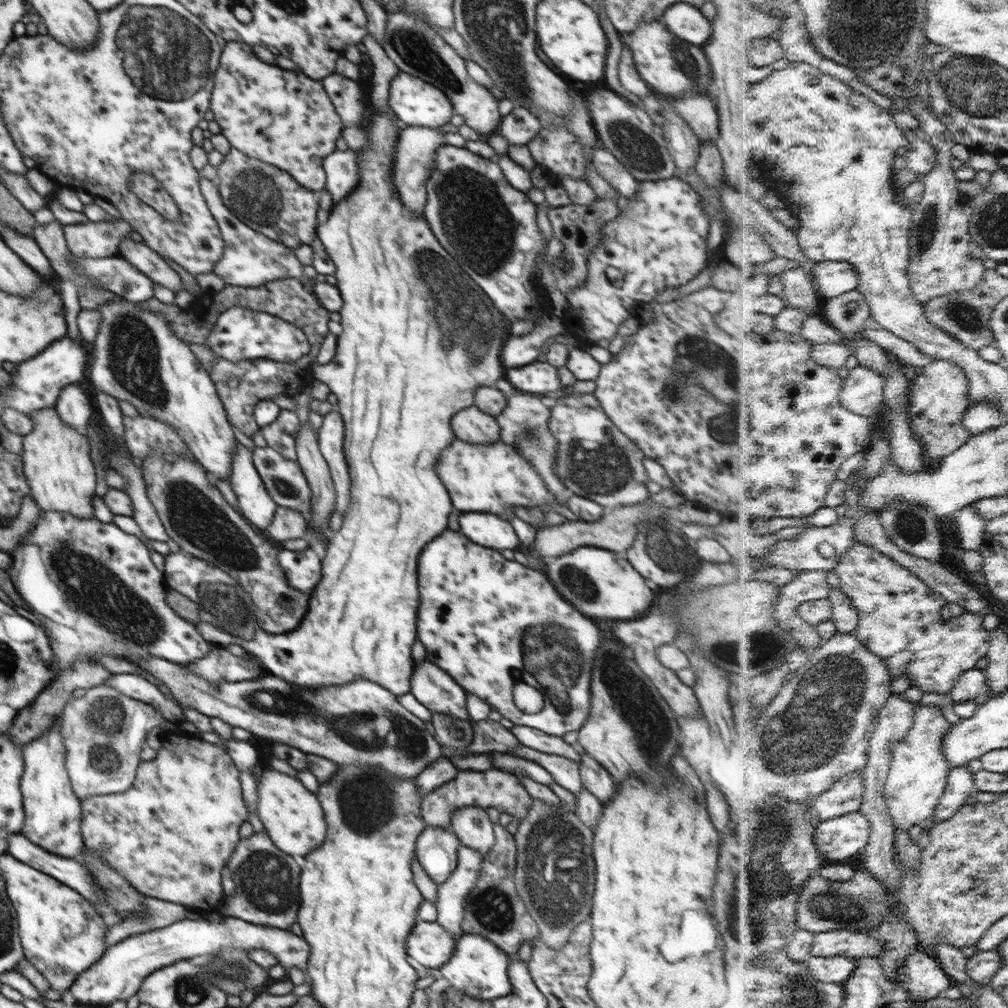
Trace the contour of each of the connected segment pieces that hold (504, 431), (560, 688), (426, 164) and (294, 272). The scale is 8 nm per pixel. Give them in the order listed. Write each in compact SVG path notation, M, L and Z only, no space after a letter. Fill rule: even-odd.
M520 392L507 399L507 402L508 406L495 416L501 428L501 441L522 453L527 463L530 463L531 467L542 476L549 491L557 498L557 502L566 506L570 493L553 471L555 454L558 452L558 440L549 429L551 403L535 395L526 396Z
M447 527L444 534L436 536L421 550L417 583L417 640L424 644L426 661L436 664L464 691L496 708L514 725L529 726L552 736L563 736L566 732L582 728L590 713L592 662L603 636L590 618L564 600L546 573L515 560L507 560L496 549L476 544L461 531L450 532ZM568 642L572 642L572 656L566 662ZM516 682L526 683L543 694L542 711L526 714L516 707L513 699Z
M408 126L402 130L397 142L397 154L394 162L394 184L400 194L400 201L410 213L423 216L427 204L427 182L432 176L434 155L437 148L444 145L444 134L440 130Z
M200 176L200 192L206 200L210 213L216 219L219 232L222 234L222 241L224 241L222 258L214 265L212 272L219 276L226 285L250 288L281 278L298 279L304 274L304 266L294 255L294 249L255 232L230 212L222 203L216 181Z

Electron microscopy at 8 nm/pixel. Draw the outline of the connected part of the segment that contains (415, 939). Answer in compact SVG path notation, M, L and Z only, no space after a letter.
M417 920L406 941L407 955L415 965L438 970L450 960L457 936L444 930L438 922Z

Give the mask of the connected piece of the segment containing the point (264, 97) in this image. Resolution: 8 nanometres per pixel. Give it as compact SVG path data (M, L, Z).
M226 42L222 58L214 74L211 110L215 121L232 147L249 157L259 159L288 172L300 186L319 193L326 189L322 161L336 150L336 140L344 128L340 115L318 79L308 78L301 71L292 72L278 65L263 62L244 42Z

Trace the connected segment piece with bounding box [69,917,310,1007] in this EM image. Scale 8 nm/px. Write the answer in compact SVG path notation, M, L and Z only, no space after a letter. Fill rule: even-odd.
M224 917L223 919L222 924L180 920L165 928L130 935L118 944L109 946L98 962L95 962L88 970L77 976L69 991L77 1004L108 1007L116 1000L127 1001L131 996L137 994L143 980L151 972L170 966L185 958L202 959L202 956L208 956L224 947L236 947L245 951L263 948L274 954L285 970L289 971L294 966L300 968L305 974L306 982L308 982L309 977L306 967L310 956L310 945L304 940L303 936L296 936L290 930L262 927L238 918Z

